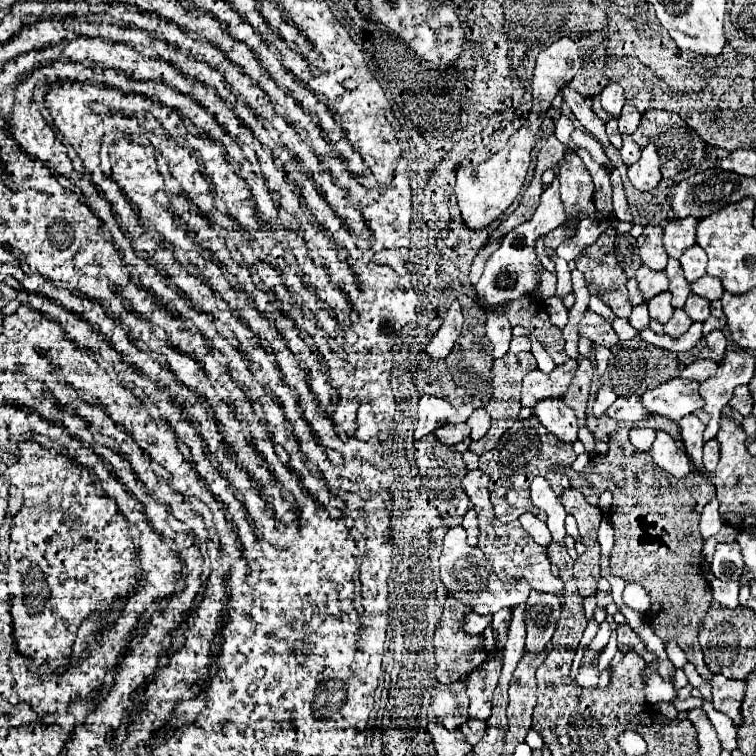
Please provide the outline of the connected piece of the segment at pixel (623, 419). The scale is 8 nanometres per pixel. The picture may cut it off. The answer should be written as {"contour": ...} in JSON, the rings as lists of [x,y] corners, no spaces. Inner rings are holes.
{"contour":[[[631,395],[631,397],[619,397],[607,409],[607,415],[619,423],[635,423],[635,421],[641,421],[643,417],[647,417],[649,413],[643,409],[639,395]]]}

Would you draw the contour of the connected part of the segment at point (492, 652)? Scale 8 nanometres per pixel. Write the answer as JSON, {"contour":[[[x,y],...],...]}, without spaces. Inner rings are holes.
{"contour":[[[497,647],[483,649],[483,651],[485,651],[485,661],[481,663],[481,667],[475,667],[465,677],[467,697],[471,701],[469,717],[473,719],[487,719],[491,715],[491,699],[503,667],[503,661],[501,661],[503,653]]]}

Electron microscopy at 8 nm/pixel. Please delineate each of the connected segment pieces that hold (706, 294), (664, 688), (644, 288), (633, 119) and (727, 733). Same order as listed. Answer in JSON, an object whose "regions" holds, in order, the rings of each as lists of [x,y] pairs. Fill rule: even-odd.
{"regions":[[[[703,275],[701,279],[697,279],[695,283],[691,283],[691,291],[703,299],[709,299],[709,301],[715,301],[715,299],[721,299],[723,295],[723,287],[721,287],[721,281],[717,277],[711,277],[711,275]]],[[[649,667],[645,671],[645,681],[647,681],[647,687],[645,687],[645,697],[651,701],[651,703],[659,703],[659,701],[667,701],[667,703],[673,703],[675,701],[675,689],[671,683],[665,683],[661,679],[659,673],[653,673]]],[[[639,267],[637,273],[635,273],[635,279],[637,279],[637,285],[639,285],[643,301],[649,301],[655,295],[667,291],[667,285],[669,285],[667,275],[663,271],[655,273],[655,271],[647,269],[647,267]]],[[[625,105],[617,121],[619,121],[619,133],[629,133],[629,135],[631,135],[631,133],[633,133],[633,131],[639,127],[641,113],[639,113],[635,107]]],[[[705,703],[703,709],[707,711],[707,717],[709,717],[709,721],[713,723],[715,731],[717,731],[717,737],[719,737],[721,747],[725,751],[733,751],[735,745],[737,745],[737,737],[735,737],[737,733],[735,733],[735,725],[731,723],[731,719],[729,717],[723,717],[723,713],[715,711],[709,703]]]]}

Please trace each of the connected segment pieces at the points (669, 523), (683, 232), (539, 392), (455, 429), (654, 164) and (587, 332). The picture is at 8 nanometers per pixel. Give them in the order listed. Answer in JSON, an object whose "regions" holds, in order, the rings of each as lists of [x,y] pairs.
{"regions":[[[[625,427],[617,429],[615,433],[611,433],[611,435],[609,435],[609,451],[607,451],[605,455],[595,455],[595,457],[591,457],[589,465],[587,465],[581,473],[575,473],[573,469],[567,469],[565,475],[571,479],[571,485],[573,485],[577,491],[581,491],[583,495],[601,495],[603,491],[611,491],[611,493],[613,493],[611,525],[613,525],[613,531],[615,531],[615,547],[613,547],[613,553],[611,553],[611,573],[623,577],[625,581],[637,581],[637,583],[641,583],[641,585],[649,591],[649,595],[651,595],[653,599],[651,599],[651,609],[649,609],[647,617],[649,617],[649,623],[651,623],[653,631],[655,631],[663,641],[675,639],[675,641],[679,643],[679,647],[687,653],[687,659],[697,667],[697,673],[699,673],[707,683],[711,683],[713,673],[707,669],[703,651],[701,651],[701,645],[699,641],[697,641],[697,637],[699,637],[699,625],[703,623],[703,617],[705,617],[705,613],[707,613],[709,607],[711,607],[711,585],[709,585],[709,581],[705,581],[705,577],[703,577],[703,573],[701,573],[701,545],[703,545],[703,539],[701,539],[701,533],[699,533],[699,517],[701,517],[701,509],[713,499],[713,489],[715,489],[715,487],[713,487],[713,483],[702,473],[696,473],[696,476],[686,476],[680,479],[673,477],[673,475],[667,473],[665,469],[657,467],[657,465],[653,463],[653,459],[651,459],[649,453],[637,451],[637,449],[631,445],[627,433],[629,433],[629,429],[625,429]]],[[[685,217],[685,219],[669,221],[663,231],[665,231],[663,243],[665,243],[667,255],[679,259],[681,253],[683,253],[687,247],[691,247],[691,245],[695,243],[697,219],[695,219],[695,217]]],[[[567,359],[549,375],[541,373],[539,369],[527,373],[523,379],[521,405],[535,409],[535,405],[543,399],[561,397],[569,389],[575,373],[577,373],[577,359]]],[[[447,423],[447,425],[441,425],[439,429],[435,429],[433,435],[443,445],[455,445],[469,435],[469,427],[467,427],[467,423]]],[[[647,145],[641,159],[629,167],[629,181],[639,191],[651,191],[661,181],[661,161],[655,145]]],[[[587,311],[583,315],[583,319],[579,323],[579,333],[583,337],[591,339],[595,345],[603,345],[603,347],[613,347],[619,341],[611,323],[605,317],[601,317],[597,313],[591,313],[591,311]]]]}

